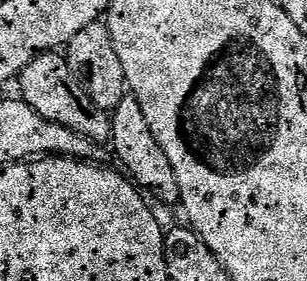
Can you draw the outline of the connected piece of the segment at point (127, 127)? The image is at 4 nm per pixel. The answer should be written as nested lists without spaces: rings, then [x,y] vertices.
[[[121,96],[113,108],[114,115],[110,117],[110,139],[114,151],[123,164],[123,170],[131,177],[131,180],[143,190],[152,191],[164,204],[177,206],[181,202],[179,185],[176,181],[175,171],[171,167],[168,157],[160,149],[151,132],[150,126],[144,121],[144,115],[139,103],[132,97]]]

